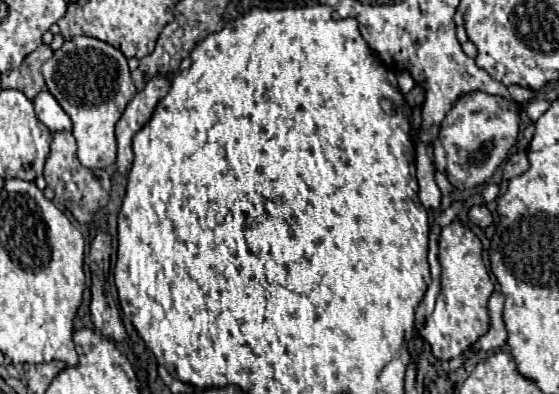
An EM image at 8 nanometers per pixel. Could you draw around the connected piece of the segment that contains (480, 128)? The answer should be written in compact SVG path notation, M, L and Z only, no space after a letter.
M470 92L460 96L446 114L440 134L434 142L438 170L458 190L474 188L492 178L496 168L506 158L518 136L518 104L486 92Z

